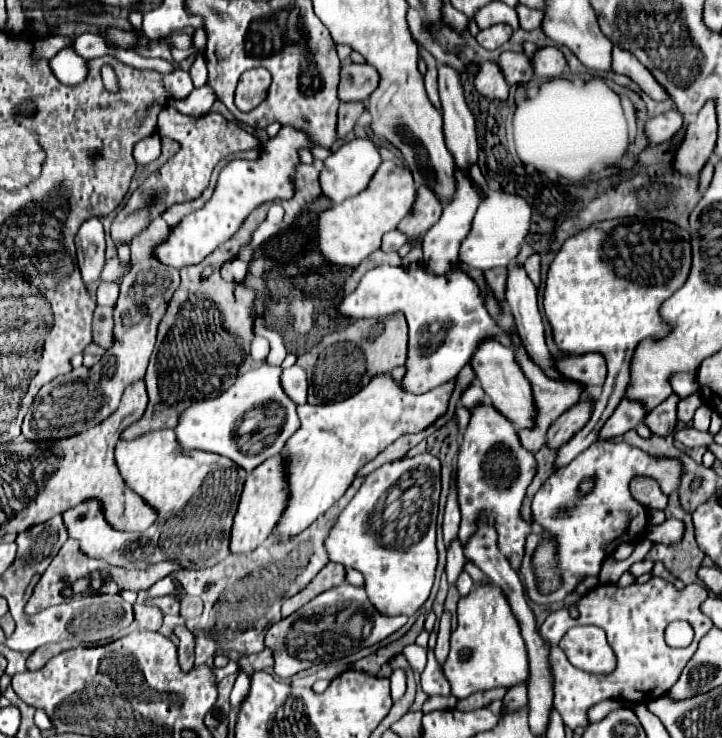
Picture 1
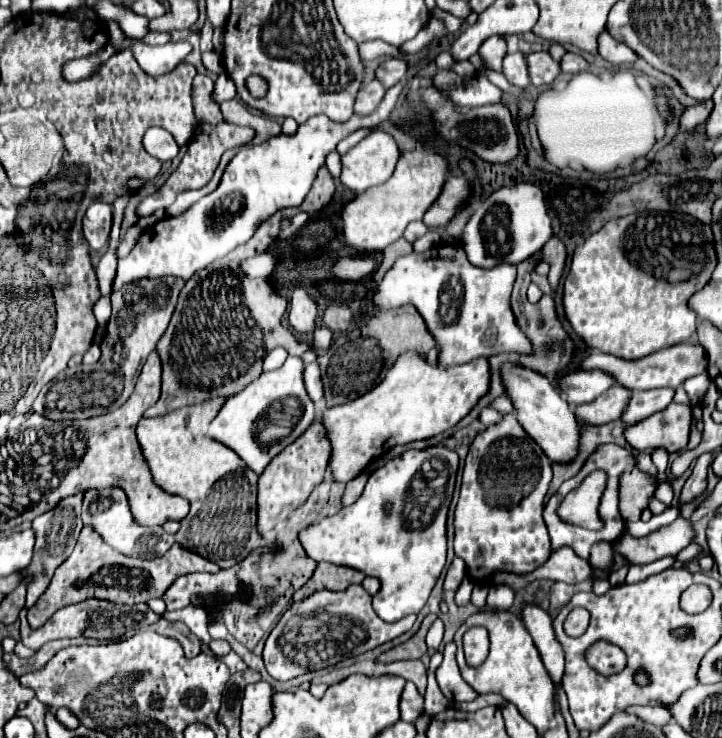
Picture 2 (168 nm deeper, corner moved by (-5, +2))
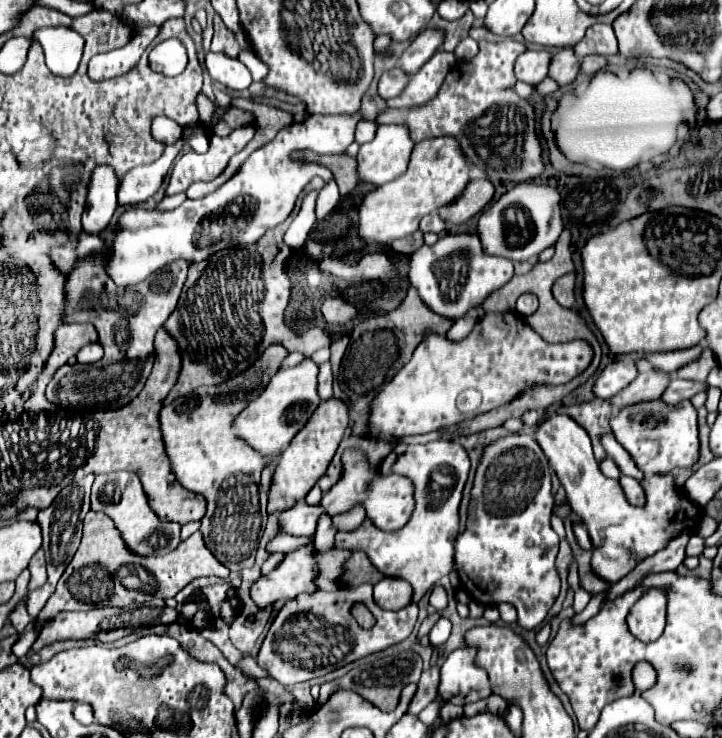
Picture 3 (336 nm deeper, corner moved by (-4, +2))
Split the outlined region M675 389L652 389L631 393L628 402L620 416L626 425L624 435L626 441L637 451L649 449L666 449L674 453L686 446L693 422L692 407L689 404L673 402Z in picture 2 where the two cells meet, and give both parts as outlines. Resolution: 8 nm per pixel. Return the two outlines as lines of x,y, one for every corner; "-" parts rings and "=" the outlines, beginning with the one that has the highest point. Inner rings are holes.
652,389
631,393
620,416
623,424
632,426
644,418
649,418
656,411
664,410
672,403
675,389
=
668,403
664,410
656,411
632,426
626,425
626,441
637,451
666,449
674,453
686,446
693,422
692,407
689,404

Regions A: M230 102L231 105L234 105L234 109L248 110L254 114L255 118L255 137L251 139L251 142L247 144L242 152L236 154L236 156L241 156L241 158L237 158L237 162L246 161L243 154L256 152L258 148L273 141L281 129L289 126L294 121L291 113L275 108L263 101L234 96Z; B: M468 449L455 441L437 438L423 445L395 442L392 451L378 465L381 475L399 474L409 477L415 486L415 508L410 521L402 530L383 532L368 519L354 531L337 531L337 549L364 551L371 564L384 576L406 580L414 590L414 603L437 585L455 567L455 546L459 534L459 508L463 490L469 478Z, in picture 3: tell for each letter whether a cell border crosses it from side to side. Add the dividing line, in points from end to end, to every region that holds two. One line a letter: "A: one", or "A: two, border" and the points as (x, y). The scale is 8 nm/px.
A: one
B: one

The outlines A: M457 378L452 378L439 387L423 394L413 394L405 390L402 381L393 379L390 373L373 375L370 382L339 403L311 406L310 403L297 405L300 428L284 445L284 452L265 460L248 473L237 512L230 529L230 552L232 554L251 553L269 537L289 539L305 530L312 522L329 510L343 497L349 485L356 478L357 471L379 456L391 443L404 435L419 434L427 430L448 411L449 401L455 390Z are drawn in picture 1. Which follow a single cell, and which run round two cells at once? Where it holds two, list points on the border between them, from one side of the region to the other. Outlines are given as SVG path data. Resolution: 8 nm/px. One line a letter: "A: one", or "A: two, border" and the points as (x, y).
A: two, border (283, 453), (287, 458), (287, 490), (289, 497), (286, 508), (272, 529), (271, 535)

